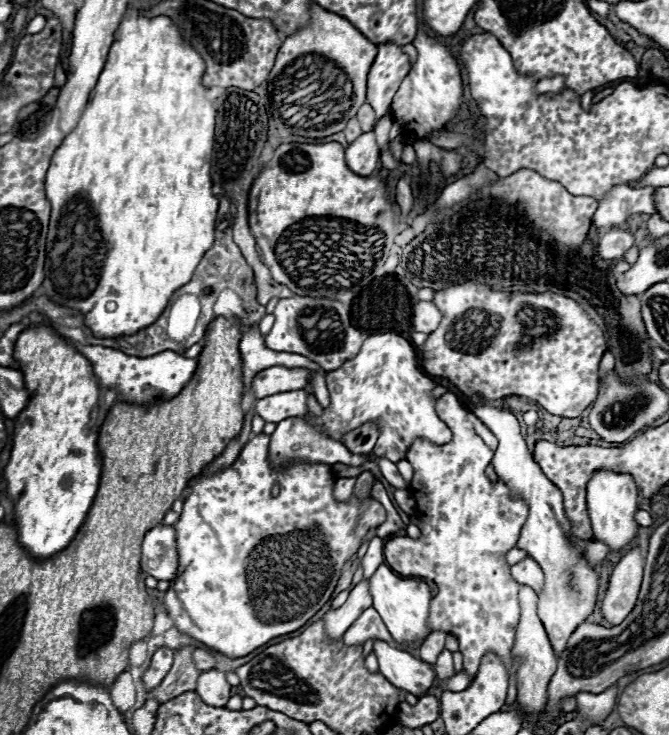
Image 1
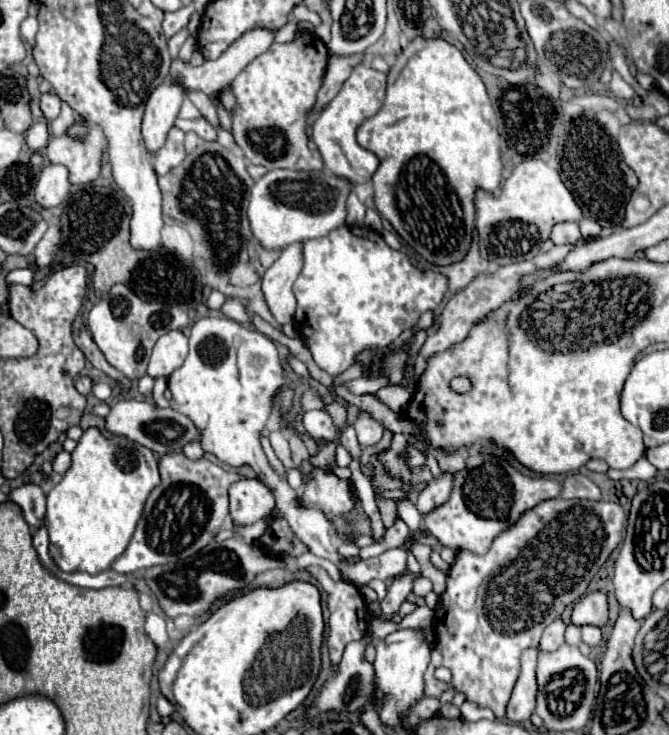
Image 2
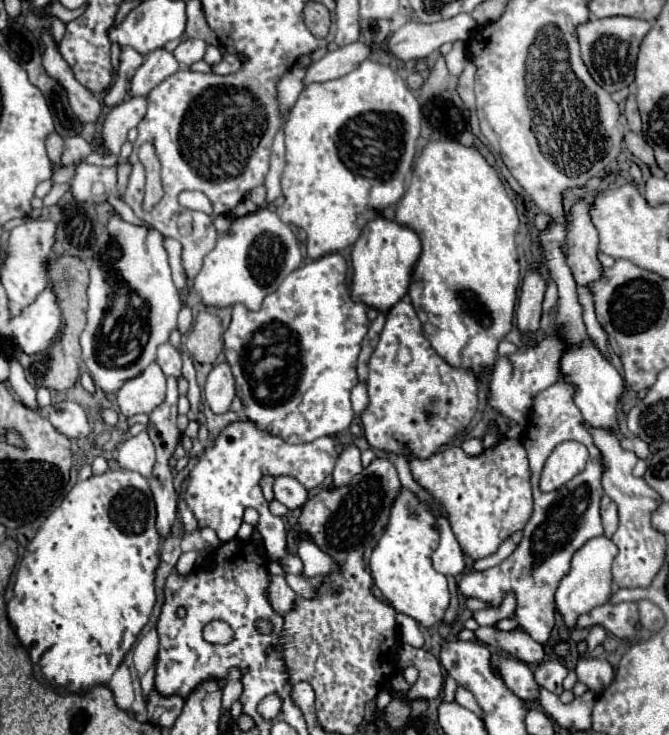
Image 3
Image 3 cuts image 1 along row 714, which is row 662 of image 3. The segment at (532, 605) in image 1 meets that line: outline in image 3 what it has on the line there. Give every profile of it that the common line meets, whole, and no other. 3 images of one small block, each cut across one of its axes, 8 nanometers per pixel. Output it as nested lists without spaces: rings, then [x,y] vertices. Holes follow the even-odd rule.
[[[486,626],[476,630],[476,638],[488,646],[494,646],[498,650],[508,652],[512,658],[518,658],[526,664],[540,664],[544,658],[544,648],[542,644],[538,644],[536,640],[532,640],[532,636],[528,636],[526,632],[522,632],[520,628],[516,630],[498,630],[494,626]]]

